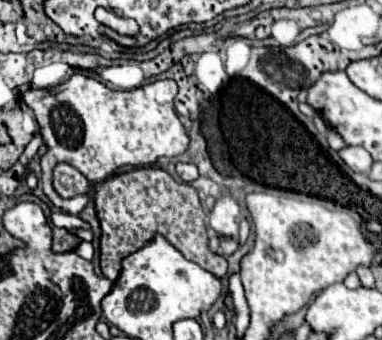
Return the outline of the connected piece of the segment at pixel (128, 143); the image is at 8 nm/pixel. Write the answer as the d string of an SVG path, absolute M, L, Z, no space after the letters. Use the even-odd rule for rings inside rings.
M74 74L48 90L28 90L22 102L32 108L48 146L48 152L42 156L42 190L48 200L68 214L80 214L90 202L90 194L70 200L56 194L52 170L60 162L78 168L90 186L94 186L126 168L144 168L156 164L160 156L184 154L190 140L174 110L176 92L178 86L174 80L158 80L124 92L112 90L84 74Z

